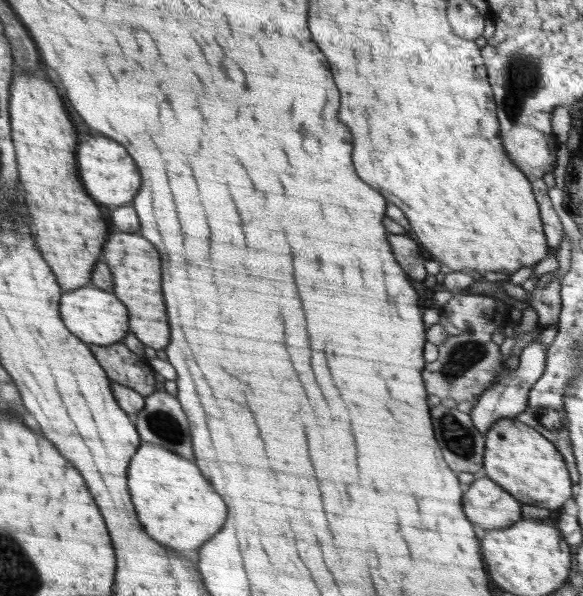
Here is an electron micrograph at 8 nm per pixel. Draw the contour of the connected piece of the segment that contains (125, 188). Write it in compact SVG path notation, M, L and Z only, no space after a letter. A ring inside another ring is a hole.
M90 137L82 143L82 149L78 149L78 169L82 169L82 181L86 181L90 197L106 205L126 205L140 189L140 173L136 173L134 161L120 143L108 137Z

